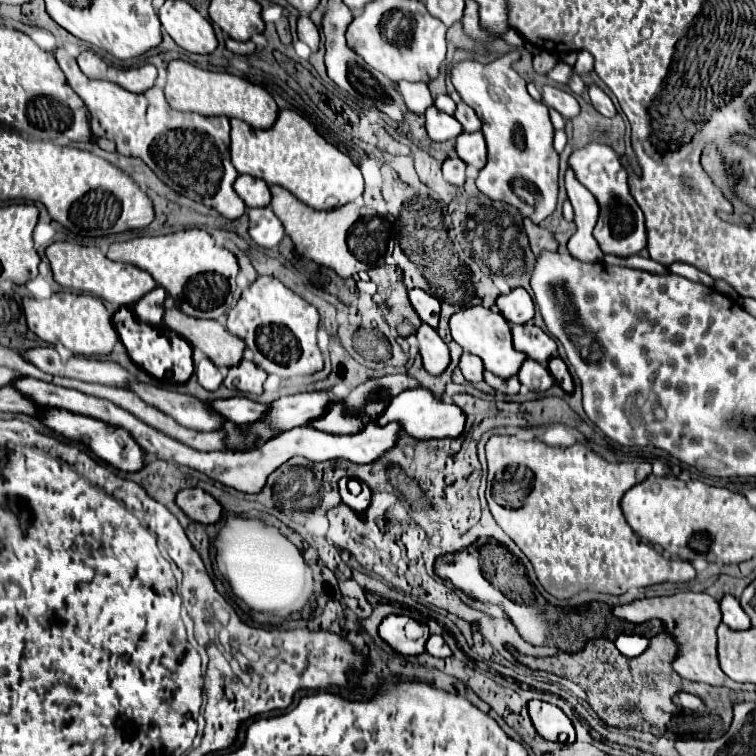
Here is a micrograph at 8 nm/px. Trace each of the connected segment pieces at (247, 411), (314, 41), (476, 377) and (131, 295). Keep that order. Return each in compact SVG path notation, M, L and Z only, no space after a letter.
M235 396L235 398L225 398L225 400L211 400L207 402L209 408L223 418L235 422L235 424L251 424L265 414L265 404L253 402L245 396Z
M301 16L301 18L299 18L299 22L297 22L297 36L299 36L299 40L303 40L313 52L319 50L319 44L321 44L319 28L311 22L309 16Z
M463 352L459 368L461 368L467 382L481 382L483 380L483 370L485 368L483 368L483 362L477 356L473 356L469 352Z
M53 242L47 248L47 258L51 262L53 278L57 284L61 284L63 288L69 288L69 290L93 294L93 296L103 298L117 306L133 306L133 302L137 302L139 298L143 298L147 292L151 292L157 286L157 282L153 280L151 274L147 274L145 270L141 270L133 264L121 264L121 262L109 260L103 254L103 250L97 246L81 246L81 244L73 244L73 242Z

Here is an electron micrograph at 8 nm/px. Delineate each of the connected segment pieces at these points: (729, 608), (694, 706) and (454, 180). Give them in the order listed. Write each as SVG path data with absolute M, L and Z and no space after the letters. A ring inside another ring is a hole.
M725 596L721 600L721 612L723 612L723 622L731 626L733 630L749 630L751 628L751 618L745 614L741 608L739 600L733 596Z
M687 692L677 693L677 696L675 696L675 702L677 702L679 707L683 709L698 711L703 708L702 700L699 697Z
M457 154L449 156L449 160L443 162L443 176L449 184L463 186L465 184L465 162L461 162Z

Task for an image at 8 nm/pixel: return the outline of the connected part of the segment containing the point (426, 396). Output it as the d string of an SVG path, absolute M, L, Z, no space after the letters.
M411 388L411 390L403 390L401 394L397 394L393 398L393 402L389 402L389 410L385 410L385 414L381 414L381 418L377 418L379 426L391 424L391 422L399 424L405 434L409 434L411 438L417 438L417 440L457 438L463 432L465 416L463 416L463 412L455 404L441 402L429 390L425 390L425 388Z

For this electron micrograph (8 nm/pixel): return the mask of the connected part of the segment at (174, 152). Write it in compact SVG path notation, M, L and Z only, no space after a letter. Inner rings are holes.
M63 48L55 50L55 58L67 76L69 86L85 100L91 120L99 122L105 138L117 144L119 154L141 158L175 192L217 210L225 218L237 220L243 216L245 202L233 190L233 182L239 172L231 164L229 156L227 116L207 118L201 114L173 110L167 104L163 90L157 86L143 94L133 94L107 80L91 80Z

